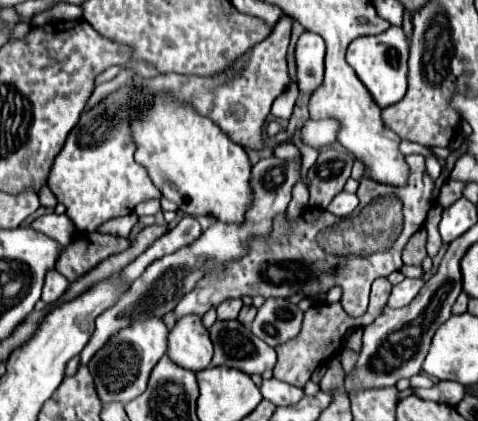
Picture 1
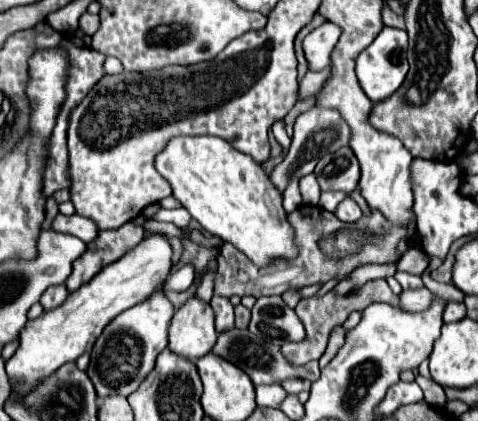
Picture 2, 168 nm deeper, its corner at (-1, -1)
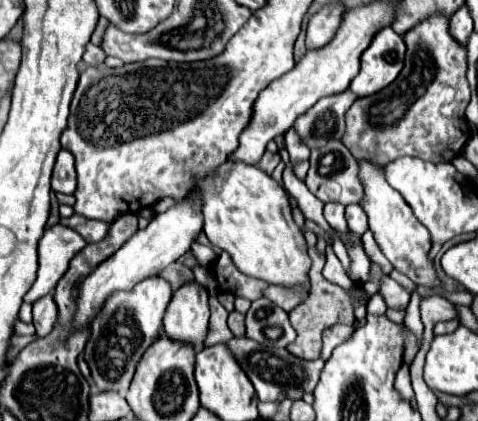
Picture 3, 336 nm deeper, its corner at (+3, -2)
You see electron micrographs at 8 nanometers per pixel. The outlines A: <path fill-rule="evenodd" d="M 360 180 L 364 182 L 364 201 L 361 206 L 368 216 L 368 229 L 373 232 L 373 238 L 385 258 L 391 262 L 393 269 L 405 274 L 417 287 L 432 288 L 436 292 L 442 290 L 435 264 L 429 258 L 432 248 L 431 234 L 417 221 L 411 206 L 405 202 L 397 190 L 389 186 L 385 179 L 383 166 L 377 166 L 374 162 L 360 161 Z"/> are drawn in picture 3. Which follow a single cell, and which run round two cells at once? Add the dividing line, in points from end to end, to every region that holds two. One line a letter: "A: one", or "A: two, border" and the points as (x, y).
A: one

